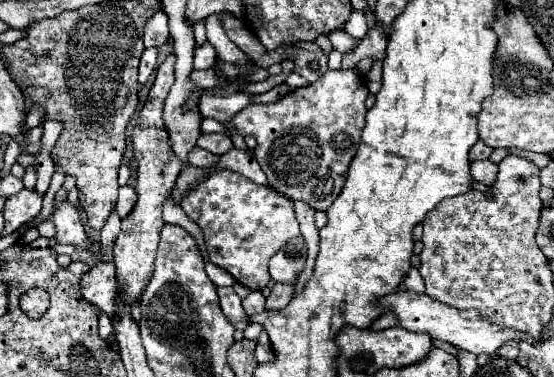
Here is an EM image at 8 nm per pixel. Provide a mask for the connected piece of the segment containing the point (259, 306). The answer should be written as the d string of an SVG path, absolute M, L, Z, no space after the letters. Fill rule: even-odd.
M249 292L249 296L243 300L243 310L247 316L263 312L265 310L265 296L261 292Z

